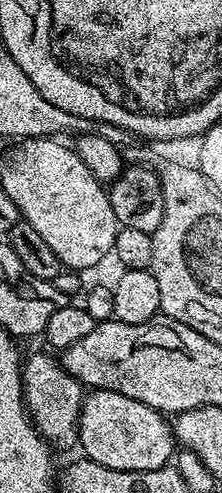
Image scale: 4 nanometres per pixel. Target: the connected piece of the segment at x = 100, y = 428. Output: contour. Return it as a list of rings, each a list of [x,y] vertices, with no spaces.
[[[98,389],[83,397],[78,444],[87,459],[114,470],[160,469],[176,452],[173,427],[163,413],[127,395]]]

